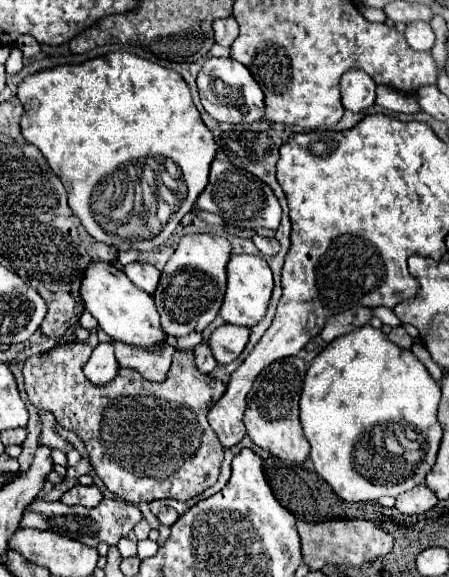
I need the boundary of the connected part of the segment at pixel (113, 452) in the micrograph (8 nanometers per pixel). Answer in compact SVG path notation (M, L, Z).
M74 341L56 347L48 353L30 355L24 363L24 383L34 407L44 409L56 417L64 429L76 431L84 443L96 475L104 481L106 489L128 503L142 503L154 499L186 501L200 495L204 489L218 481L224 449L206 421L210 407L224 395L226 385L220 379L200 373L194 363L194 351L176 351L172 367L162 383L150 383L136 371L118 371L112 383L104 387L92 385L82 373L82 353L86 343Z

